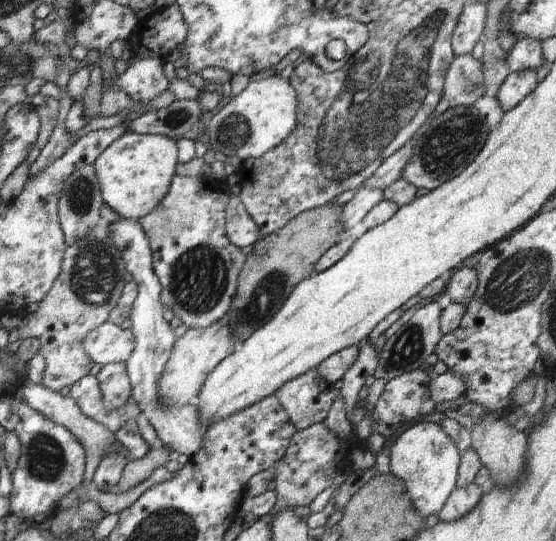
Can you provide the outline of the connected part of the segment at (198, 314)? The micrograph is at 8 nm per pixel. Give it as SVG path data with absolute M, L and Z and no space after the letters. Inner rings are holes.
M179 175L173 176L171 178L171 186L169 187L169 192L165 195L165 198L159 202L159 206L157 208L153 208L149 214L146 214L143 218L139 218L139 220L133 220L133 222L137 222L141 228L143 228L148 240L149 246L152 250L152 259L153 259L153 272L155 272L155 276L159 279L161 283L161 304L163 304L165 310L171 310L174 316L177 316L179 320L189 329L191 328L199 328L199 330L203 330L203 328L207 328L207 326L211 326L213 322L218 322L219 320L225 319L226 313L229 310L231 300L233 300L233 295L237 290L237 279L238 274L243 265L245 264L246 256L243 254L241 249L238 246L235 246L229 239L225 231L225 208L227 208L227 204L229 203L229 195L225 192L213 188L213 176L210 177L182 177Z

